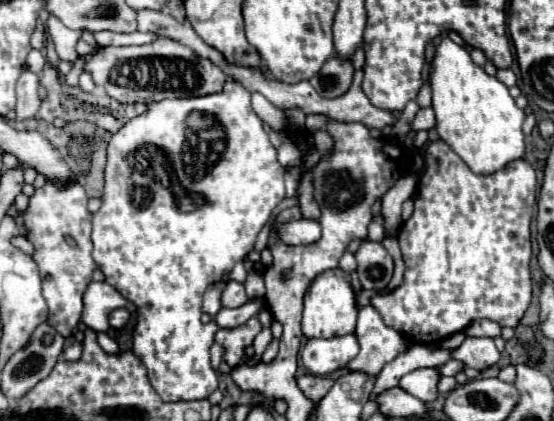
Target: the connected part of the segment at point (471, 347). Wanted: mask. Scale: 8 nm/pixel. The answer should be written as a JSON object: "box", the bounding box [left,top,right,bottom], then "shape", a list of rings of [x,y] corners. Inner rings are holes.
{"box":[453,338,499,370],"shape":[[[465,338],[465,342],[453,352],[453,360],[475,370],[485,370],[499,360],[499,350],[495,348],[493,338]]]}

